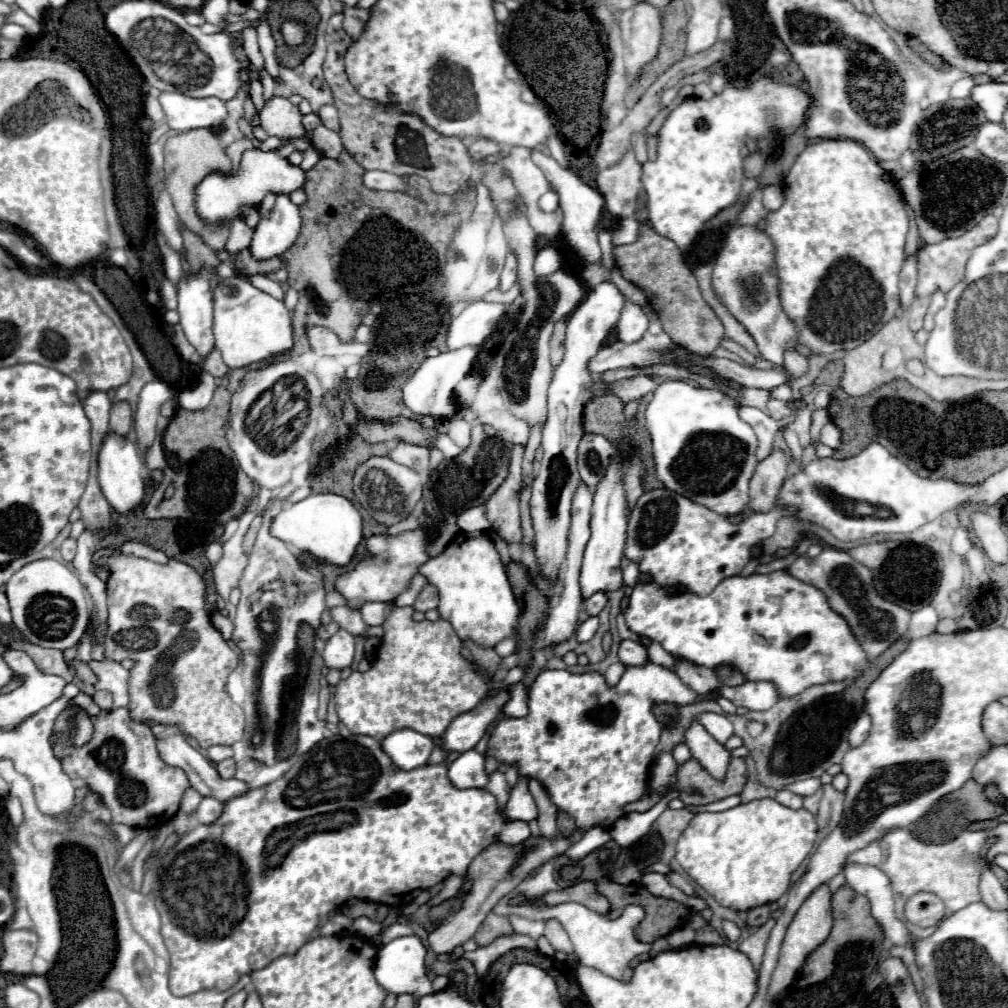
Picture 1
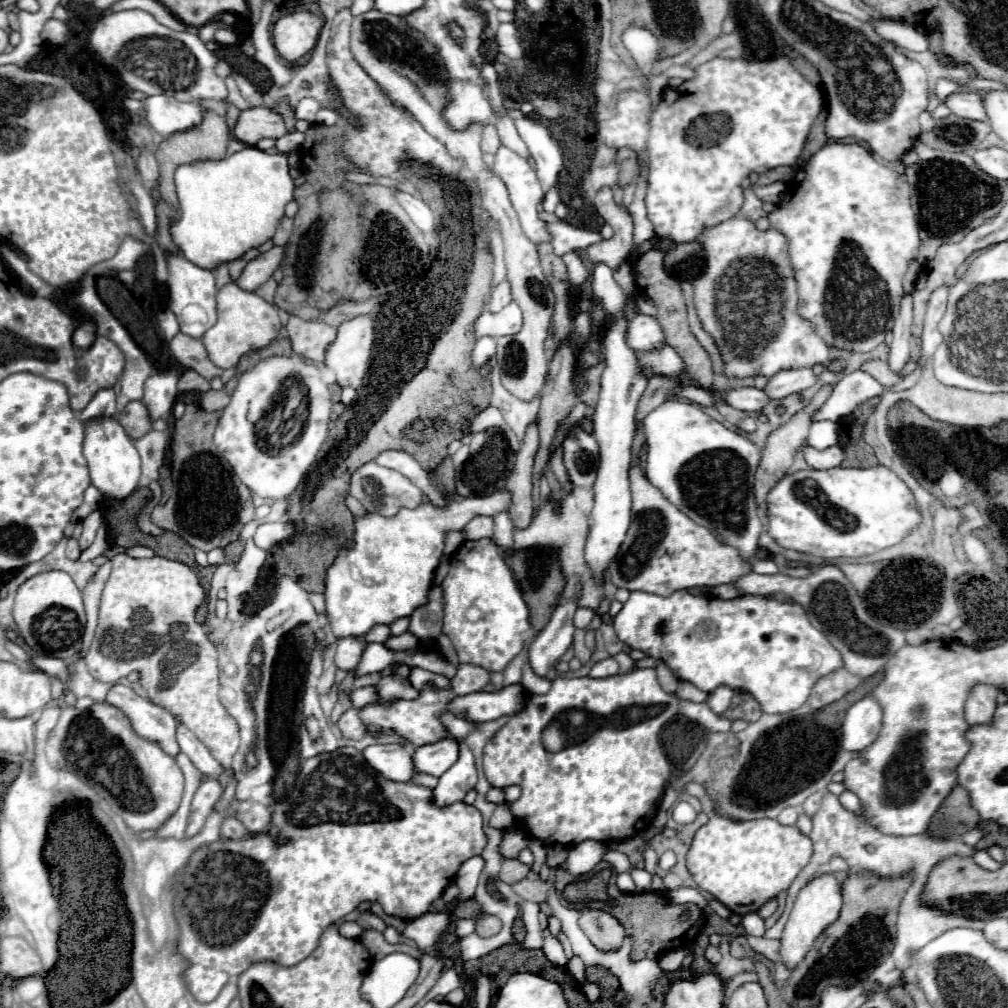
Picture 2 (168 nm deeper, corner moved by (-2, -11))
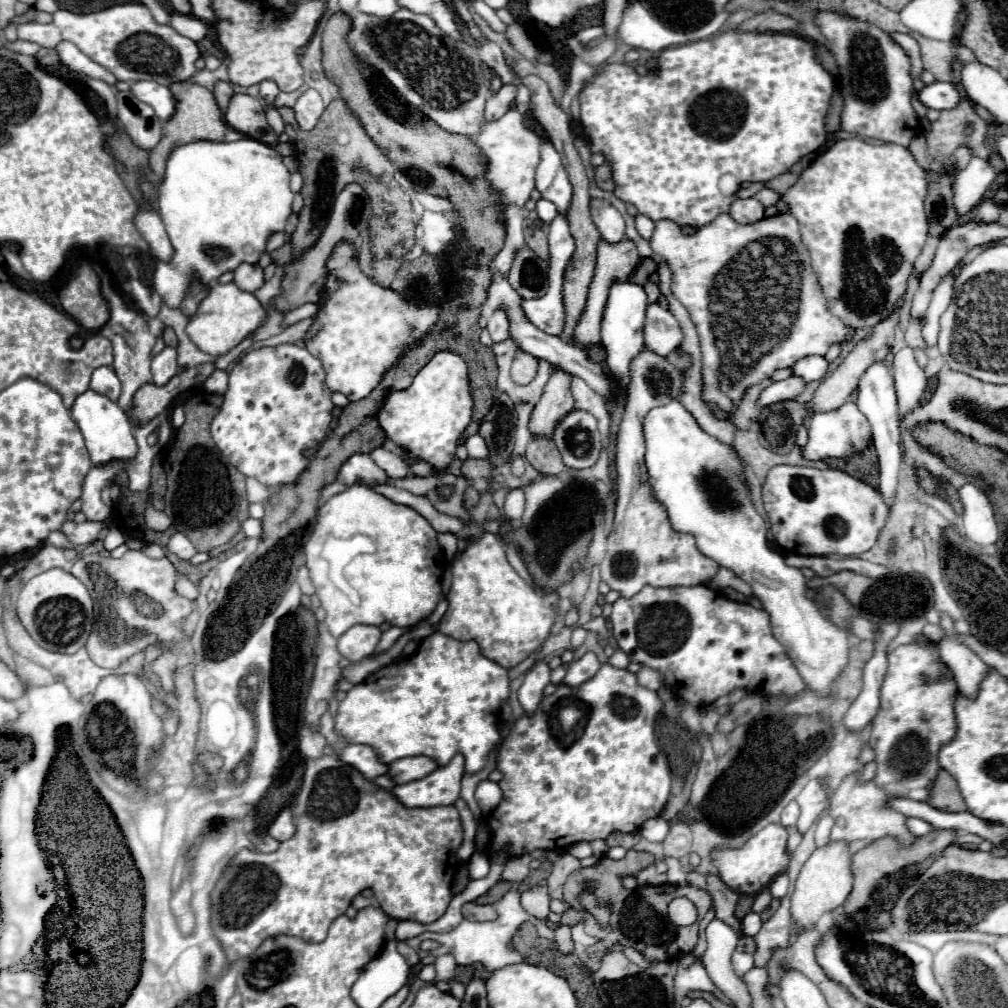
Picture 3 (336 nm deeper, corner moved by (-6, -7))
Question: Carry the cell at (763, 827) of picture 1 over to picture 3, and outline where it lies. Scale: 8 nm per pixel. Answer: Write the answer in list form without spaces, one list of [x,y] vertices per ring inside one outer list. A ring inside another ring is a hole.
[[[768,825],[758,831],[744,847],[740,849],[722,849],[714,853],[714,861],[718,865],[716,873],[720,879],[738,893],[758,895],[778,873],[788,869],[790,857],[786,855],[786,829],[782,825]]]

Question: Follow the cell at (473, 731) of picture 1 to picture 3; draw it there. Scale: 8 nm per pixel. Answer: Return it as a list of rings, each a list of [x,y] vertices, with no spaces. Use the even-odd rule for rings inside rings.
[[[414,757],[414,759],[398,759],[388,765],[388,777],[396,785],[404,785],[416,779],[426,777],[436,769],[436,763],[426,757]]]

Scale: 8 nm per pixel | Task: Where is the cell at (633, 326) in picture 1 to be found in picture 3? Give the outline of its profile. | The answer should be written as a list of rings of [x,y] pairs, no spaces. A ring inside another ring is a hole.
[[[658,301],[648,305],[646,325],[644,325],[644,343],[658,355],[668,355],[680,347],[684,333],[676,317],[664,309]]]

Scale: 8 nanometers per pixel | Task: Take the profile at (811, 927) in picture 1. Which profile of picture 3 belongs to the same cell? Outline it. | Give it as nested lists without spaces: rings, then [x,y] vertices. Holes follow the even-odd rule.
[[[830,841],[824,847],[818,847],[810,859],[804,863],[804,867],[800,869],[800,875],[796,879],[796,887],[794,887],[794,897],[792,897],[792,919],[794,925],[798,929],[810,929],[816,925],[818,917],[834,911],[838,907],[844,905],[844,901],[848,899],[850,891],[852,891],[852,867],[850,867],[850,847],[848,843],[842,841]]]

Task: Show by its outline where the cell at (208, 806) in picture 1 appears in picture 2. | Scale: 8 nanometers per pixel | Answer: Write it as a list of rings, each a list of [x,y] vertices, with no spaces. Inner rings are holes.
[[[224,817],[222,819],[222,827],[220,827],[220,835],[224,839],[244,839],[244,837],[248,837],[248,831],[238,819]]]

